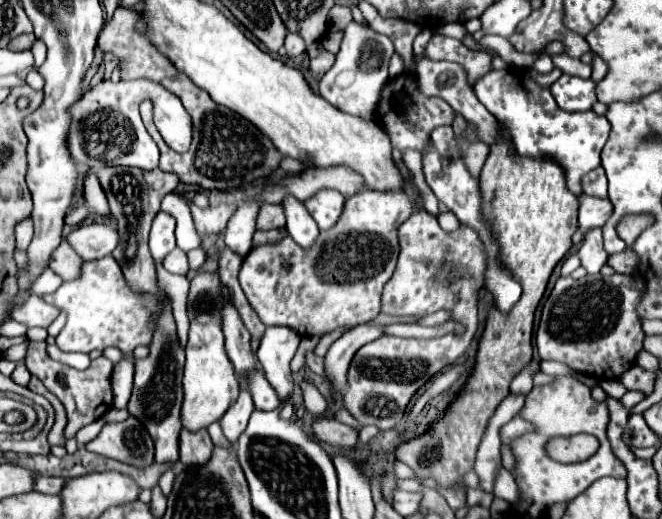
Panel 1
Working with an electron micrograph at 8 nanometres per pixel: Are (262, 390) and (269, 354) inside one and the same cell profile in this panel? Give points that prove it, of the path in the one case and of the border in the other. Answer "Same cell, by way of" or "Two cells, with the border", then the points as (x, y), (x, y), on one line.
Two cells, with the border (260, 369), (264, 372), (270, 385), (276, 390), (280, 399), (284, 401)

